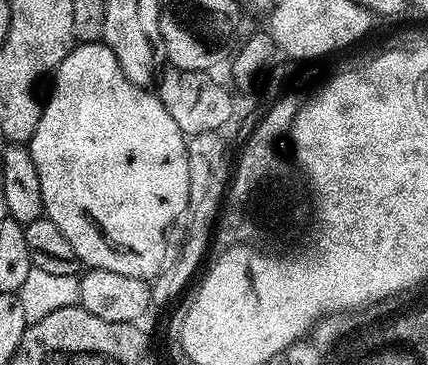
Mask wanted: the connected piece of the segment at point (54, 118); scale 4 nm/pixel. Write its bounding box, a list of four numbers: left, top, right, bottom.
[29,43,189,282]

